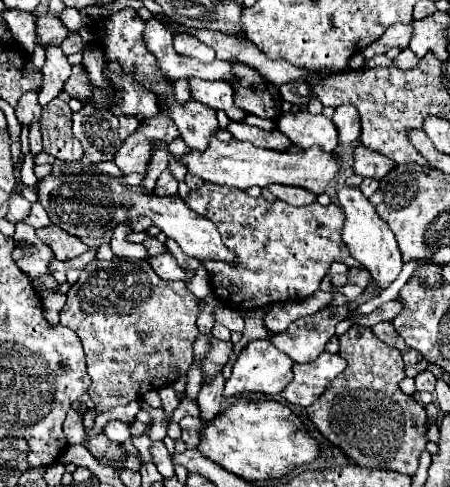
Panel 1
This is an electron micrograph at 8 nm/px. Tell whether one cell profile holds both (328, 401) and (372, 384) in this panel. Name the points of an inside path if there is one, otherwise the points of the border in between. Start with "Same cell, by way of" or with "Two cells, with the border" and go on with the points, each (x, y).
Same cell, by way of (350, 387)

